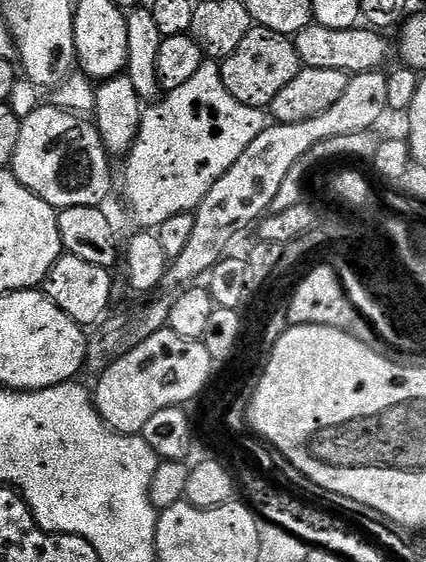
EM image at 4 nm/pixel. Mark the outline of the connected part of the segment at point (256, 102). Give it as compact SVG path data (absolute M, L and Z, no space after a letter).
M261 25L251 29L246 39L242 39L238 51L223 58L219 62L219 67L222 83L226 83L226 91L230 91L230 95L234 95L238 103L246 103L246 107L262 110L267 110L271 106L274 95L278 95L282 87L286 87L297 77L302 68L295 40Z

